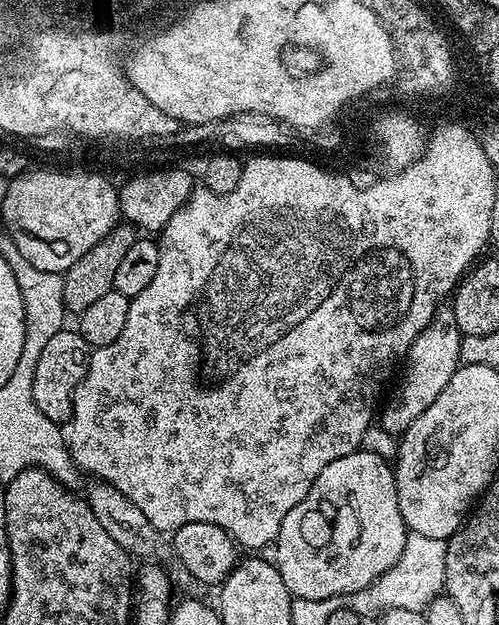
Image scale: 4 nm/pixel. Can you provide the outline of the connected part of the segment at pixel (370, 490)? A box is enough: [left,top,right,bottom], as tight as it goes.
[274,448,409,600]

